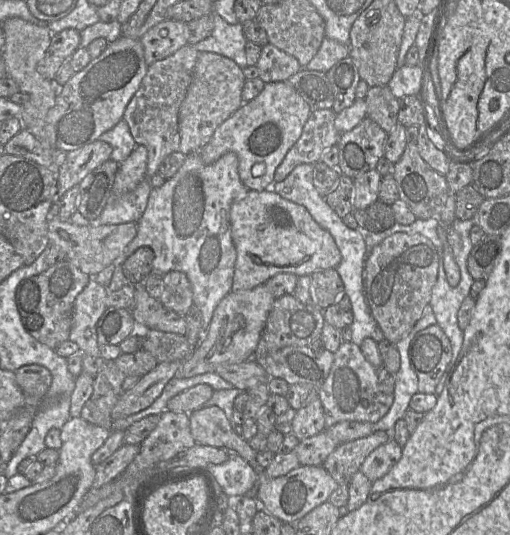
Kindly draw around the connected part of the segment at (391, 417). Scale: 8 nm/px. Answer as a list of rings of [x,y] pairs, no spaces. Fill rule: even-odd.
[[[409,345],[404,352],[399,353],[401,364],[395,374],[394,400],[387,414],[374,423],[375,431],[392,432],[395,423],[399,419],[403,419],[406,411],[410,409],[412,396],[418,392],[418,377],[412,369],[409,359]]]

